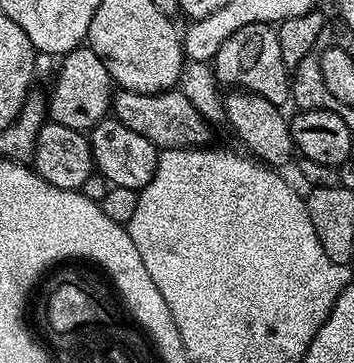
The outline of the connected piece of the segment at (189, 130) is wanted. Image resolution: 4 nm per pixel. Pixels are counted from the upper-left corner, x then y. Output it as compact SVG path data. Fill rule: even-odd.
M179 88L164 90L158 94L118 89L113 95L111 114L127 128L131 128L131 132L147 136L147 140L151 140L158 151L201 148L208 143L205 141L209 138L210 119L199 113L195 104L191 104L191 100L187 100L187 96L183 96Z

